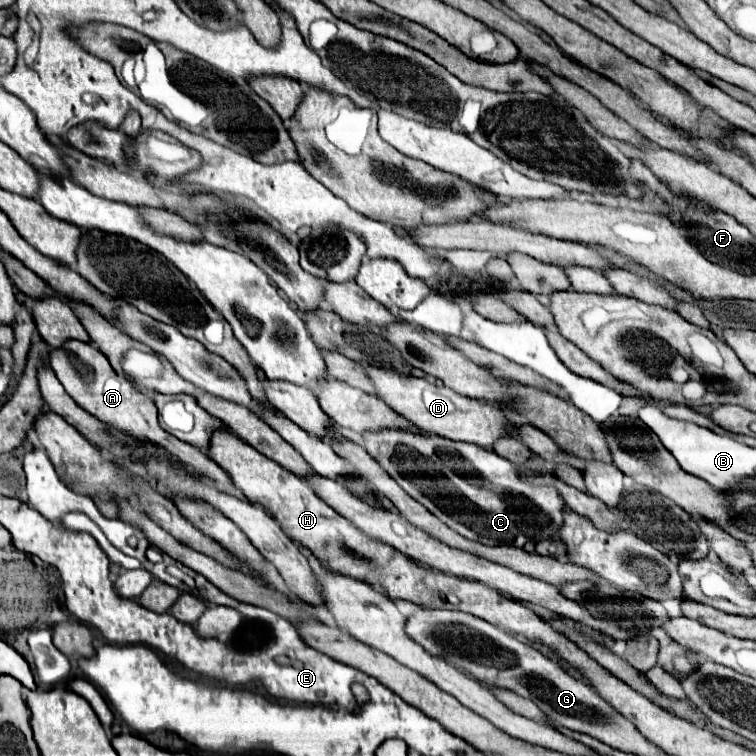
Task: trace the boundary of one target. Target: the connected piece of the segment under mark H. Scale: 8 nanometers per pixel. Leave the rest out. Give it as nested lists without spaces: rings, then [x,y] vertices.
[[[222,432],[222,436],[214,436],[214,452],[210,452],[210,458],[216,460],[234,480],[234,486],[254,504],[262,504],[276,520],[280,522],[282,530],[302,546],[310,548],[320,560],[330,560],[332,568],[344,572],[350,566],[350,558],[344,554],[344,548],[350,550],[372,550],[372,544],[364,534],[360,534],[348,520],[344,520],[338,512],[334,512],[328,504],[324,504],[314,490],[300,480],[300,476],[294,476],[290,470],[282,468],[274,460],[260,454],[256,448],[240,440],[238,436],[230,436]]]

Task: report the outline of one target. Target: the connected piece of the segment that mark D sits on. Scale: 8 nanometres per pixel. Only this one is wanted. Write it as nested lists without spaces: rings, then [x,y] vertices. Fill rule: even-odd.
[[[364,364],[362,368],[370,378],[370,382],[374,384],[376,396],[426,434],[438,434],[450,440],[472,442],[482,448],[492,446],[500,436],[504,436],[504,424],[508,422],[508,418],[504,410],[498,406],[480,404],[478,400],[458,396],[454,390],[446,386],[436,386],[426,378],[400,374],[394,368],[374,368],[370,364]]]

